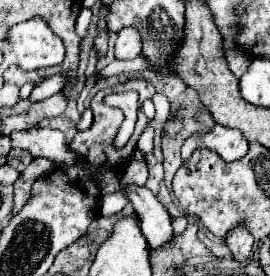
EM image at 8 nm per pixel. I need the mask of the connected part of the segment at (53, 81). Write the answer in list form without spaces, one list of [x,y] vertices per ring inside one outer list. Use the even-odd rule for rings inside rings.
[[[55,73],[55,75],[51,75],[43,85],[39,85],[39,87],[33,89],[33,93],[31,93],[29,99],[31,99],[31,101],[43,101],[43,99],[47,99],[47,97],[63,91],[63,87],[65,87],[65,83],[67,83],[67,77],[69,77],[69,75],[65,75],[65,73]]]

